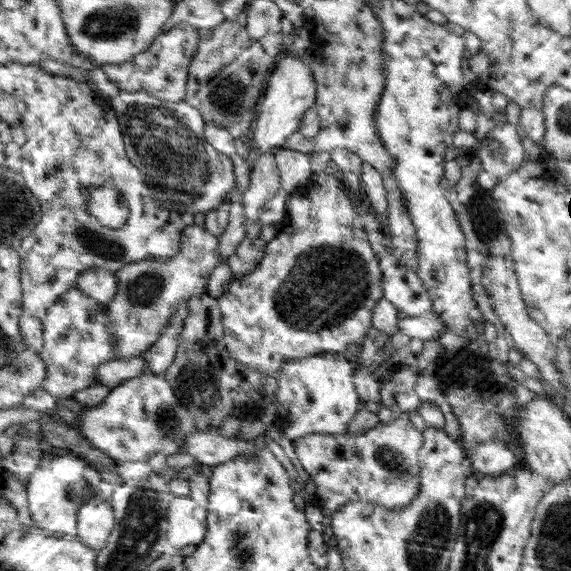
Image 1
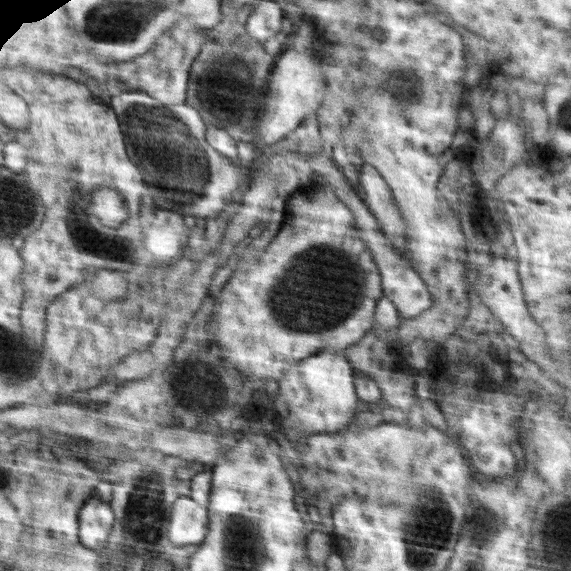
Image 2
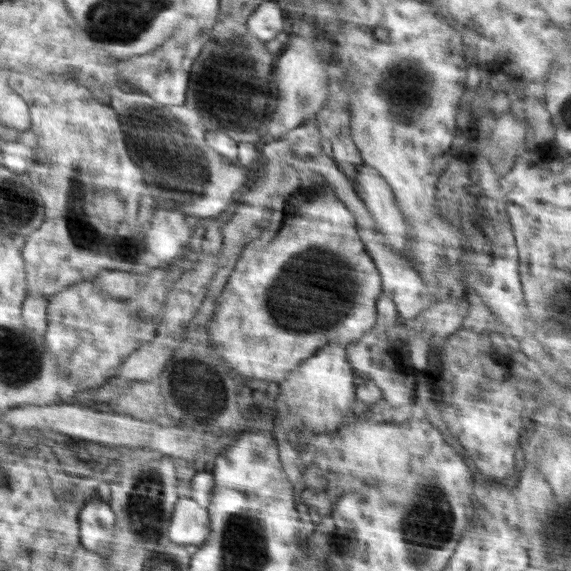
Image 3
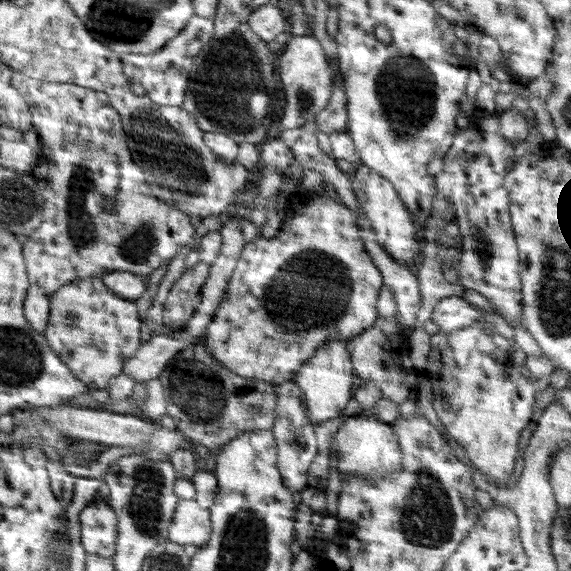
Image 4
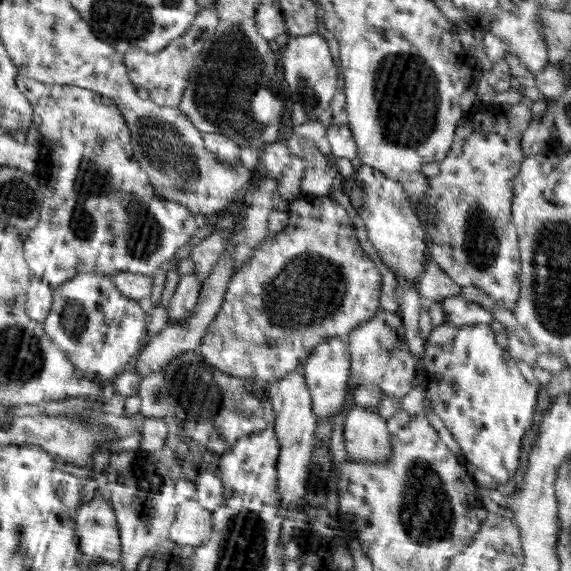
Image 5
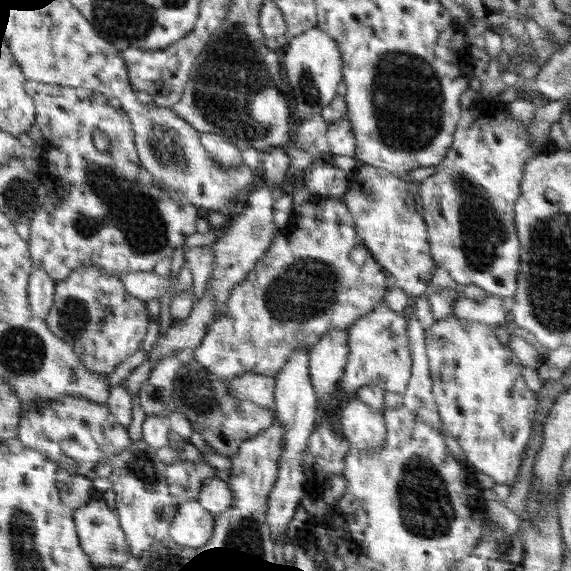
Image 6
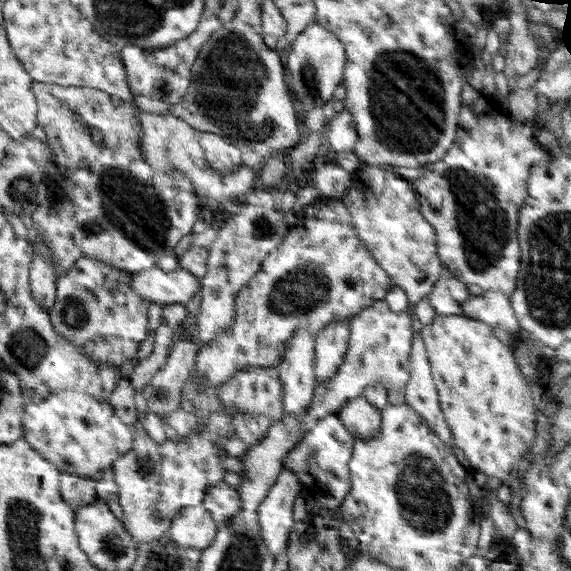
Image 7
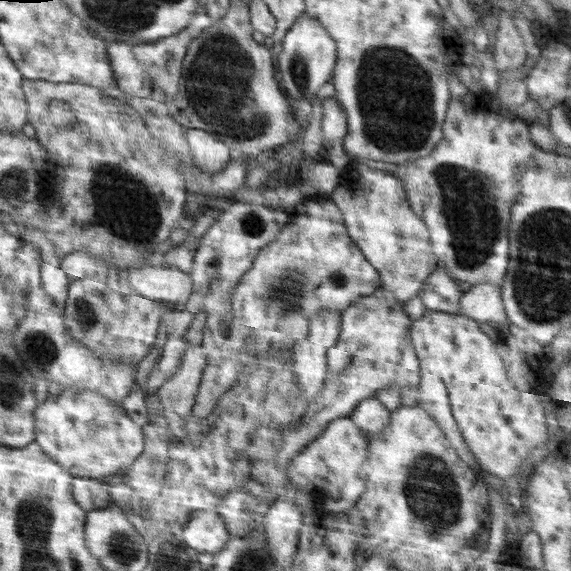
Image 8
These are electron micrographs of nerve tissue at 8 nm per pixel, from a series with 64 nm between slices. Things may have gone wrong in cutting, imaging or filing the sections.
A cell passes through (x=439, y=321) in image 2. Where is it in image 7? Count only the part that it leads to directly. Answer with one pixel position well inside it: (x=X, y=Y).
(x=494, y=308)

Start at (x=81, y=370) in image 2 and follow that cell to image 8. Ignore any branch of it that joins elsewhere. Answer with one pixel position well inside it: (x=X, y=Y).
(x=111, y=309)

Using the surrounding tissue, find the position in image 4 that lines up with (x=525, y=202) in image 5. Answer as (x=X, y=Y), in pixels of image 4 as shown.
(x=525, y=202)

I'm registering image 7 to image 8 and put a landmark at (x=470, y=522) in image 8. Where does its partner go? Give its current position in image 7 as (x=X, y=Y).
(x=459, y=519)

